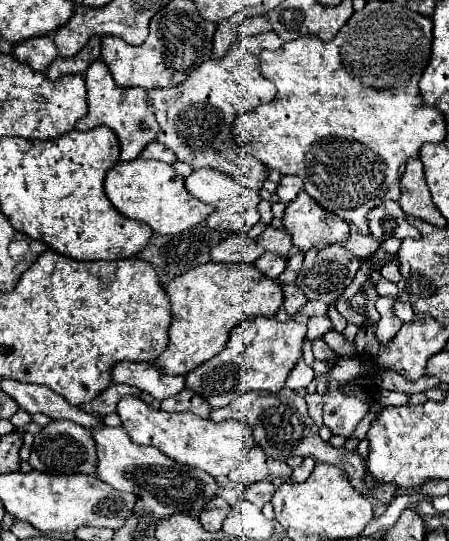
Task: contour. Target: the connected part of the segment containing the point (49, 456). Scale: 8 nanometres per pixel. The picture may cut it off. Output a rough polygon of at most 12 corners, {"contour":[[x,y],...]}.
{"contour":[[68,420],[34,436],[28,462],[46,474],[94,474],[92,432]]}

